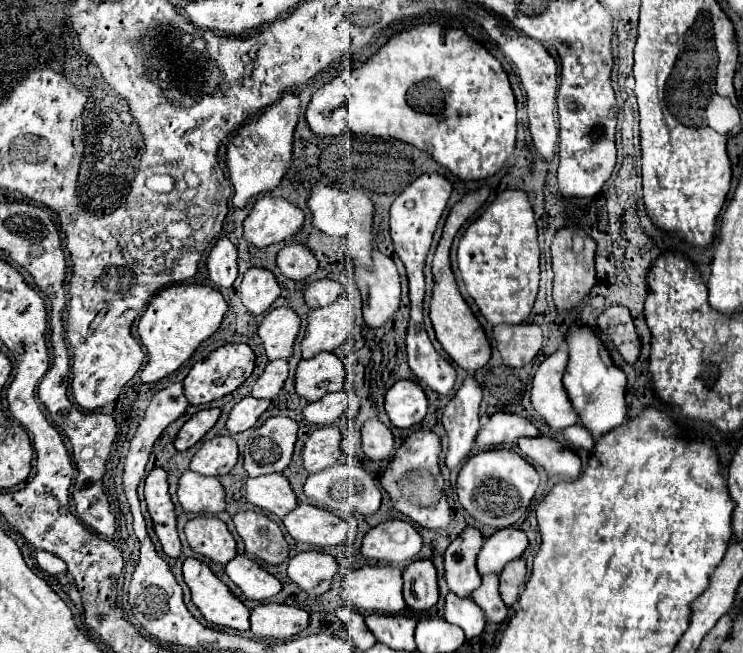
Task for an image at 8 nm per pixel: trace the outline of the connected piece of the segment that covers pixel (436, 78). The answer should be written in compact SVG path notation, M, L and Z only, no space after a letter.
M423 23L393 35L373 57L355 69L345 69L319 87L305 111L305 119L315 135L337 137L345 129L375 137L395 137L427 151L439 165L463 181L495 175L515 149L515 95L503 65L485 45L463 29Z

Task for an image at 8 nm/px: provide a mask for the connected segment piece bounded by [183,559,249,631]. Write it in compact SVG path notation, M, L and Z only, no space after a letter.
M185 559L183 579L185 579L187 587L191 589L193 603L197 605L197 609L209 623L221 625L221 627L231 627L237 631L249 631L249 609L229 591L229 587L219 577L213 575L213 571L207 567L207 563L197 561L197 559Z

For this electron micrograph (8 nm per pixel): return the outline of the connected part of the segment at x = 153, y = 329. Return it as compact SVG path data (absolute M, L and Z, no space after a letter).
M169 285L161 289L149 301L137 325L137 335L149 355L149 361L141 371L141 381L159 381L181 367L193 355L195 347L219 329L225 311L227 303L223 295L209 285Z

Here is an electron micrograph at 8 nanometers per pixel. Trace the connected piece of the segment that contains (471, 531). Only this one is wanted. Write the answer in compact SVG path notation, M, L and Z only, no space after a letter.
M465 527L445 551L445 579L449 589L459 597L471 595L481 585L481 575L475 567L481 545L483 537L479 529Z

